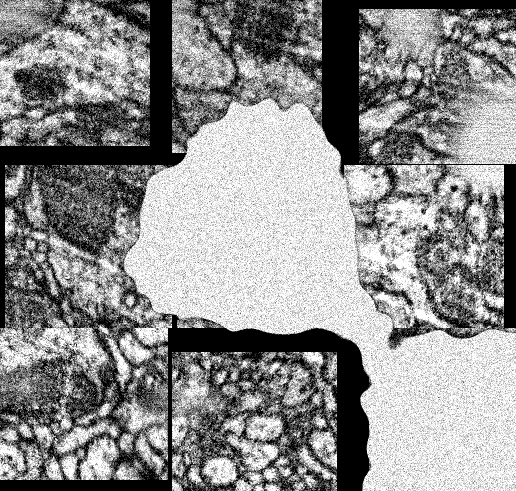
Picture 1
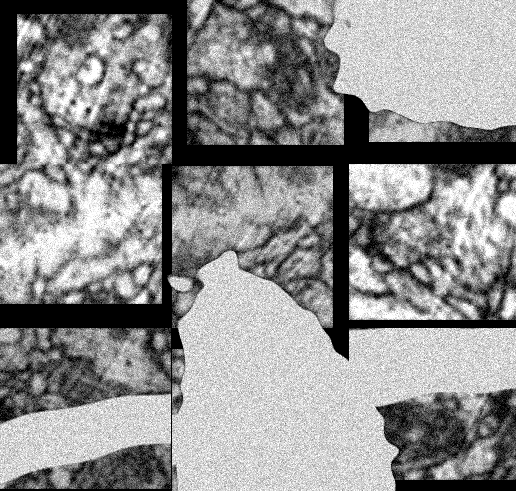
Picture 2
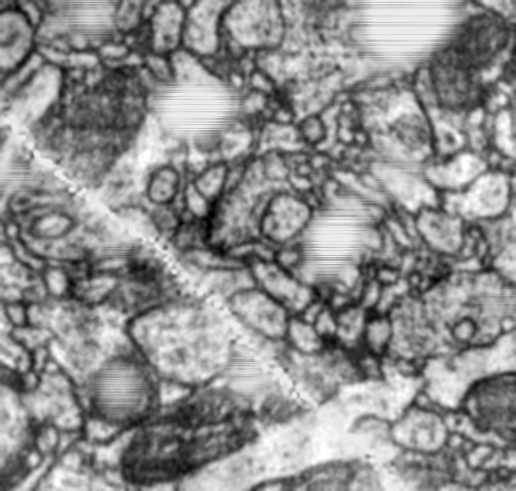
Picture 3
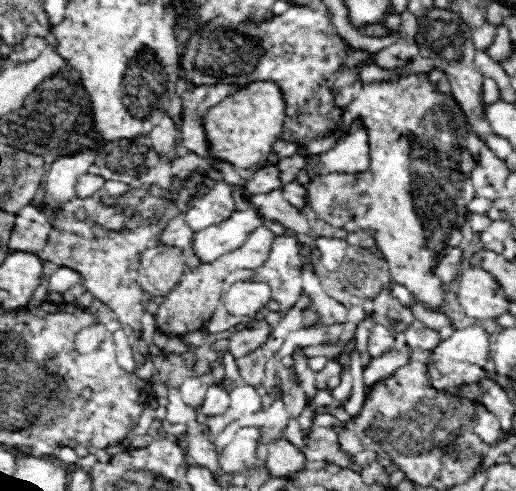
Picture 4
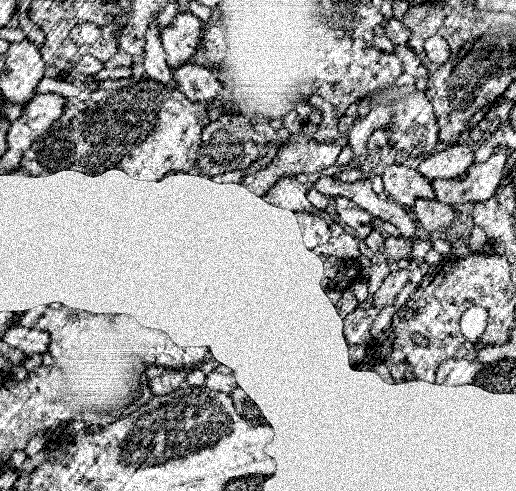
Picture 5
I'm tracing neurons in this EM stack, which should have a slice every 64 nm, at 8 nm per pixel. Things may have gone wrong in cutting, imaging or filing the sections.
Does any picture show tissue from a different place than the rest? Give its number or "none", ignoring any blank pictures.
none

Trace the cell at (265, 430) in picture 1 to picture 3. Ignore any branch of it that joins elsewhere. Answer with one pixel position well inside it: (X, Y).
(443, 232)

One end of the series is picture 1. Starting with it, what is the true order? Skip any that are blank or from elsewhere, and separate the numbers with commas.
1, 4, 2, 5, 3

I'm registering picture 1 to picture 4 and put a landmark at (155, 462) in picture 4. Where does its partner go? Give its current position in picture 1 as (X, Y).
(190, 376)

